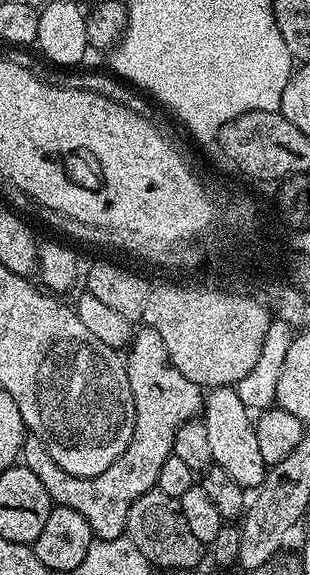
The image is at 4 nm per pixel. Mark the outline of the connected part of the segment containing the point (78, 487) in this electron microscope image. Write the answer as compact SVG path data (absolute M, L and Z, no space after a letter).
M147 326L141 330L139 335L137 332L133 336L128 347L130 356L127 354L124 359L134 394L134 432L119 459L112 461L104 473L81 479L64 473L64 469L52 461L48 449L39 439L27 437L22 443L21 462L40 477L44 489L48 489L51 500L57 506L76 509L76 513L88 521L95 540L126 535L128 509L132 509L134 502L144 497L144 493L157 488L160 468L174 449L176 429L195 418L204 407L203 388L188 381L188 377L172 365L168 349L164 349L164 341L160 341L160 333Z

